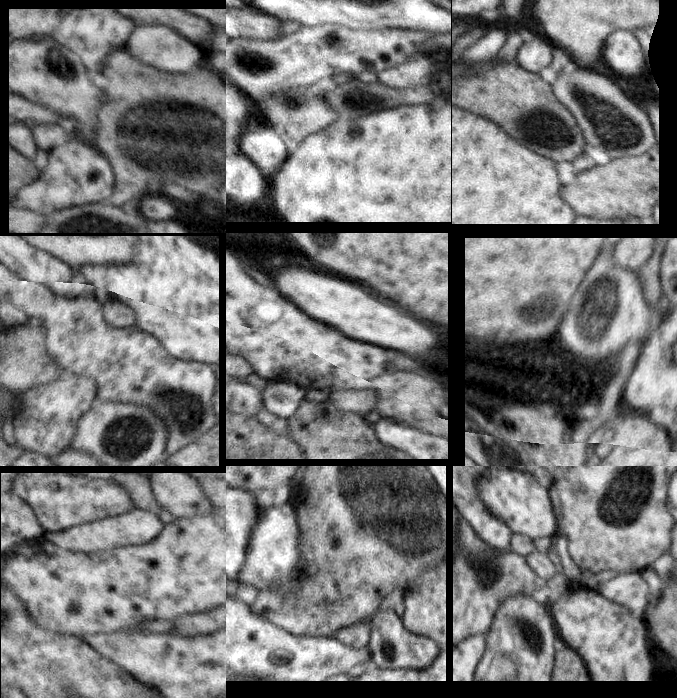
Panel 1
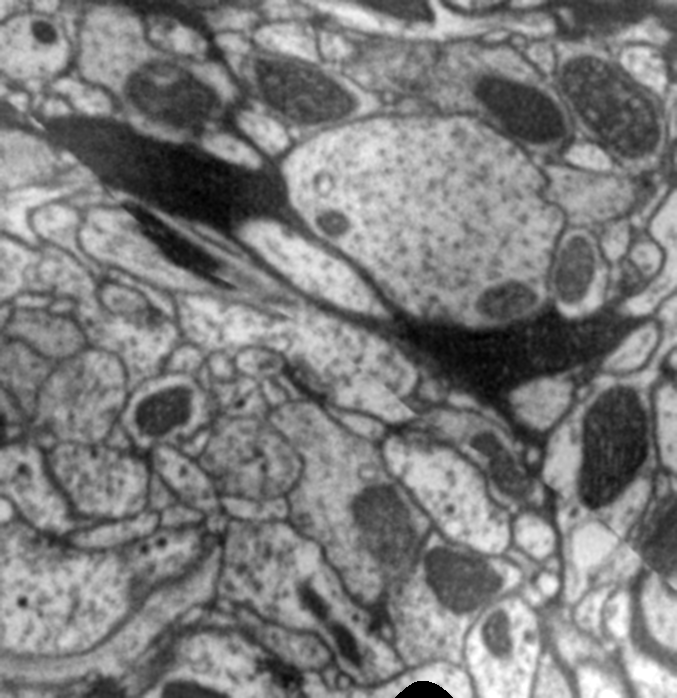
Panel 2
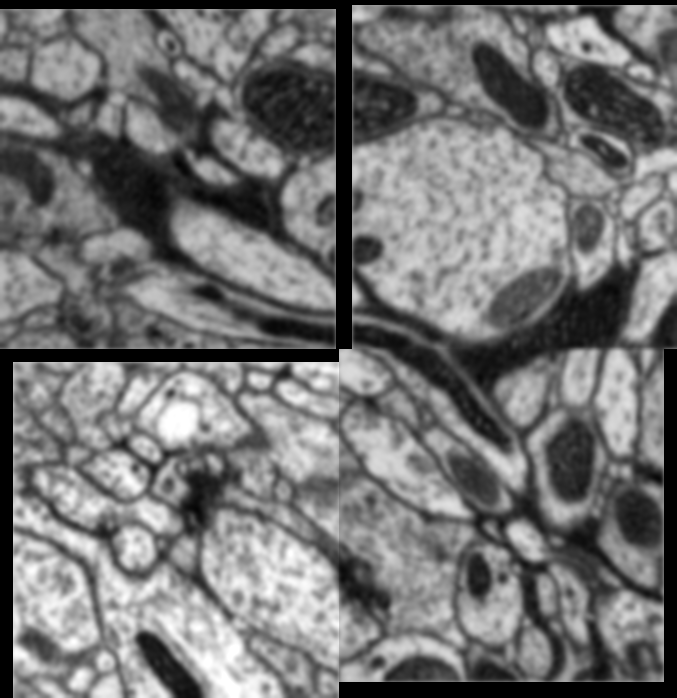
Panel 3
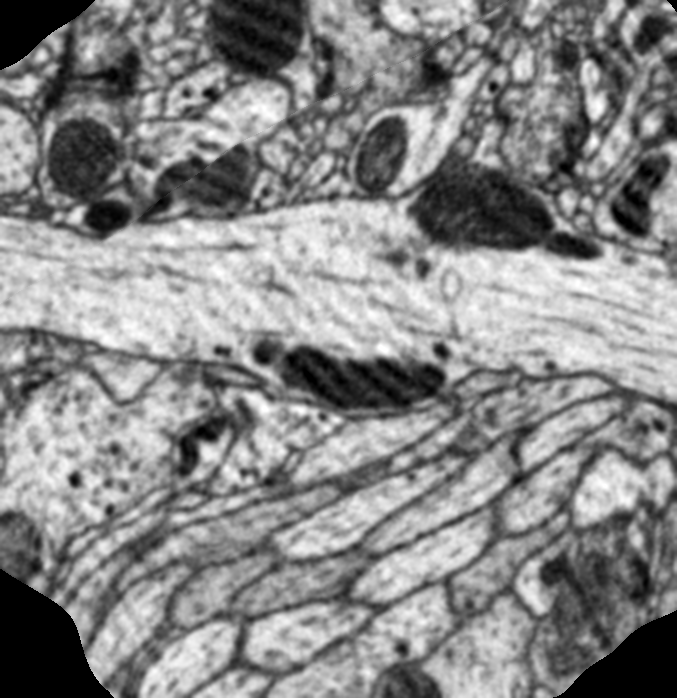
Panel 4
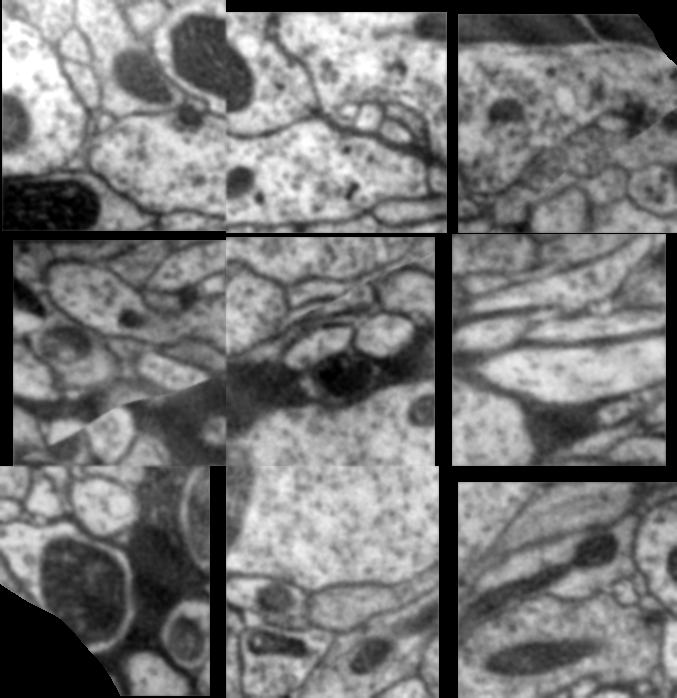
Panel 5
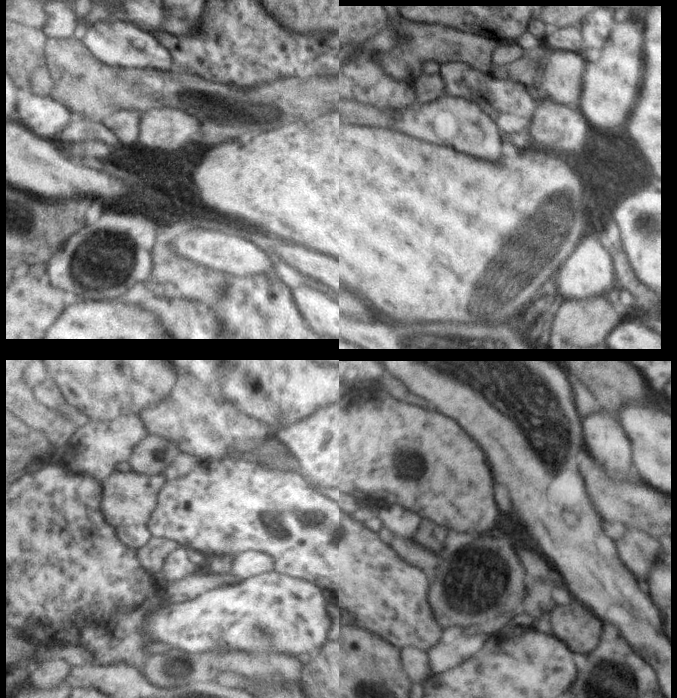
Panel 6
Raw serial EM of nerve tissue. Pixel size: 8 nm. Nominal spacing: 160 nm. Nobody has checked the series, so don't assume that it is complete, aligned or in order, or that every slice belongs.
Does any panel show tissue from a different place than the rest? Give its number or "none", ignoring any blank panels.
4

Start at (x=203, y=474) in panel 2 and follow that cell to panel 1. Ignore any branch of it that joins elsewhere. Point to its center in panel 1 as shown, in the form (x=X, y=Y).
(x=180, y=494)

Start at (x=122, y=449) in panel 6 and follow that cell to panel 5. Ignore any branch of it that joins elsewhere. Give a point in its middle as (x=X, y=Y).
(x=349, y=244)

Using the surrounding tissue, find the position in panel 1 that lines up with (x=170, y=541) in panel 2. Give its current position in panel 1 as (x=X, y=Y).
(x=175, y=553)

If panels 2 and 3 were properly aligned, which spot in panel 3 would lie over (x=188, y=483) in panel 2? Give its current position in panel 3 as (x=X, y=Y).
(x=182, y=480)

